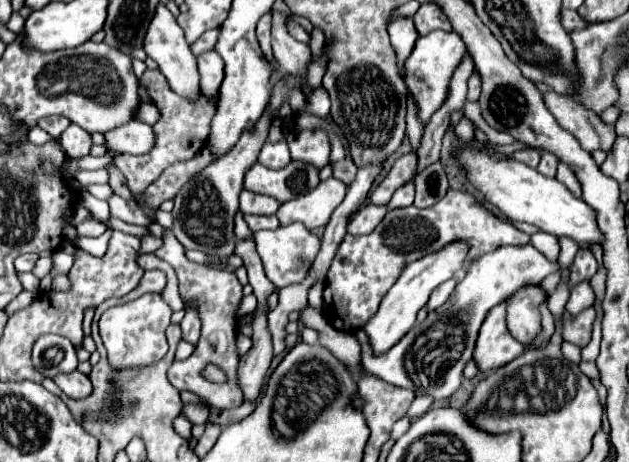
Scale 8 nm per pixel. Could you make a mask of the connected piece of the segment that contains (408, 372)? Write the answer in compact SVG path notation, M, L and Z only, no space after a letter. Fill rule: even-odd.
M533 245L499 247L497 251L479 257L471 263L463 281L457 283L449 301L437 311L431 311L421 325L415 325L415 329L411 329L411 333L407 333L387 353L375 357L369 351L367 335L363 329L355 331L355 337L363 347L363 367L391 385L411 389L417 397L427 395L435 401L451 397L461 385L463 367L473 355L479 327L489 309L525 285L539 285L549 273L555 273L557 269L559 265L549 261Z

